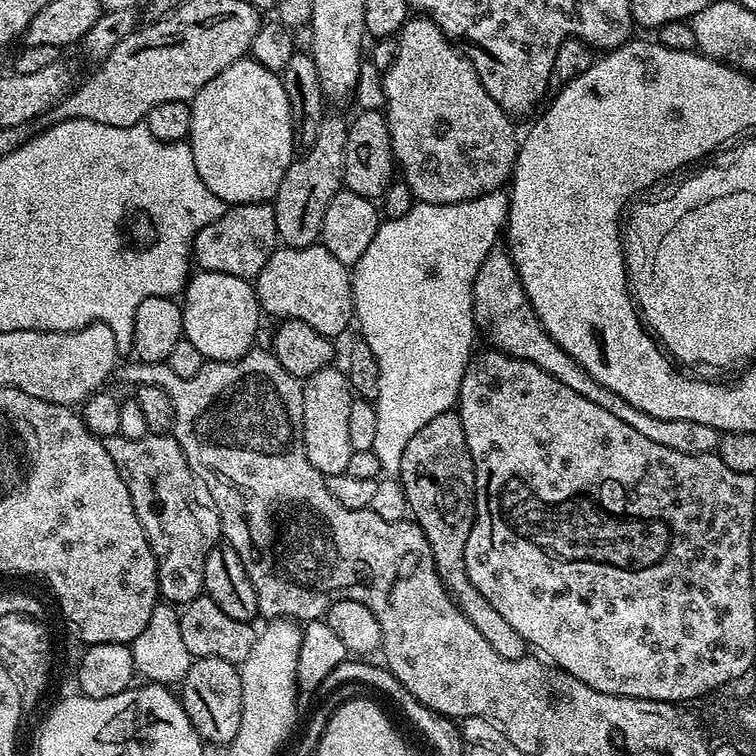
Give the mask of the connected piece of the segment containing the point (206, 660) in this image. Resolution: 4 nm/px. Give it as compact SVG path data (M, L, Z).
M195 657L186 671L184 679L178 684L178 695L181 706L186 710L186 718L190 718L194 730L200 735L200 739L204 741L205 745L227 746L231 744L234 734L238 734L238 726L242 722L242 678L237 665L226 662L226 658Z

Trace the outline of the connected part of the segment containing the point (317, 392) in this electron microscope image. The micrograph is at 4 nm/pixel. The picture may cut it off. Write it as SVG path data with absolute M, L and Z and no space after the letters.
M339 367L318 370L302 384L302 438L304 453L310 464L326 478L347 471L353 448L349 437L349 417L354 401L352 385Z

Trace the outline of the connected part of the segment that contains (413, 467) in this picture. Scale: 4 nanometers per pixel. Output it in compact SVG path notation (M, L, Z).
M455 411L438 414L438 418L430 418L414 438L410 438L406 451L402 454L399 482L404 488L405 498L408 500L408 511L411 519L426 534L436 569L440 575L444 588L452 595L452 600L474 622L474 627L502 658L517 660L522 658L530 646L482 598L478 586L470 582L464 555L466 542L470 538L470 530L476 521L476 471L474 462L470 458L470 450L466 446L466 434L462 430L462 422Z

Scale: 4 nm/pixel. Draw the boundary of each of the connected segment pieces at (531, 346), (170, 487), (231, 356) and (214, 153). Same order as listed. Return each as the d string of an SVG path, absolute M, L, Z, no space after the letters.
M494 250L482 262L478 270L478 278L472 287L472 312L476 315L476 327L488 331L492 339L491 347L526 362L534 362L546 374L558 378L564 386L570 386L576 394L582 394L582 398L590 398L590 402L602 406L602 410L610 410L614 418L622 418L626 426L638 430L650 438L650 442L658 442L658 446L670 446L670 450L678 450L682 454L706 454L715 453L720 446L721 432L710 426L702 426L702 422L682 422L681 420L659 420L626 402L614 390L604 388L585 368L580 365L542 326L537 318L536 311L530 306L526 290L522 286L520 276L516 273L516 267L511 255L504 250Z
M149 434L140 440L107 437L105 444L114 466L118 466L118 474L122 474L122 482L126 482L126 490L130 490L134 514L138 514L138 522L142 522L146 542L150 542L150 550L156 559L159 599L173 606L197 600L204 592L206 558L214 545L221 543L222 533L218 510L200 479L190 470L182 446L178 446L176 439L168 434Z
M197 271L189 279L182 293L182 307L184 309L183 339L194 342L194 347L202 350L205 361L241 360L257 343L256 331L260 328L262 309L259 300L256 299L256 289L249 281L234 278L234 274Z
M245 58L226 66L222 74L206 82L190 103L192 117L187 143L192 146L198 178L228 206L271 201L294 159L290 102L286 102L286 90L279 75L263 68L257 60Z

